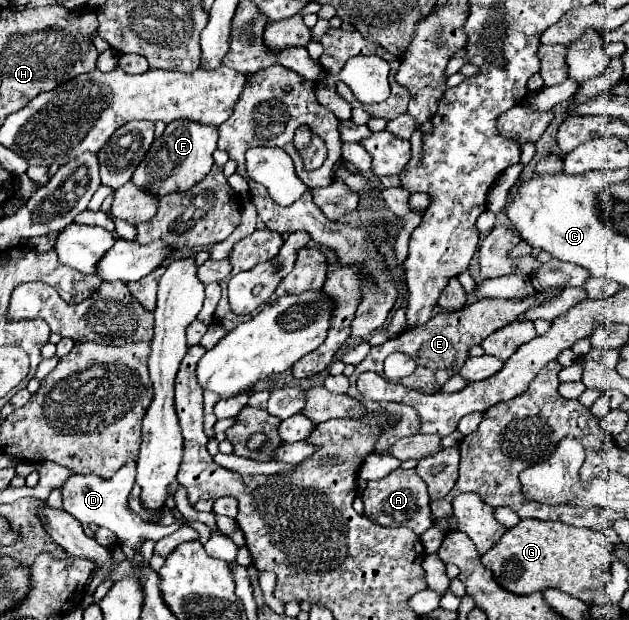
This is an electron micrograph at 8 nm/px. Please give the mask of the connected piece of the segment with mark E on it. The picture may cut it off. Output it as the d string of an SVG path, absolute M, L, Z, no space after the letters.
M546 288L546 290L540 290L532 296L526 296L526 298L518 298L518 300L508 300L508 298L482 298L474 304L468 304L466 308L458 310L458 312L440 312L440 314L434 314L430 318L430 322L422 328L416 328L416 330L406 330L402 332L398 338L390 340L390 342L384 342L380 346L374 346L368 356L356 366L354 374L350 376L350 388L348 388L348 394L352 398L358 398L362 400L360 392L356 390L356 378L360 372L366 372L366 370L374 370L378 372L380 376L384 376L382 372L382 364L386 360L388 354L392 352L404 352L408 354L414 362L416 362L416 370L412 376L404 378L402 384L408 386L408 388L416 388L418 392L424 392L424 394L432 394L432 392L438 392L454 374L458 374L458 370L464 366L464 362L468 360L468 352L472 346L476 344L482 344L484 338L488 338L490 334L494 334L496 330L520 320L530 308L536 308L540 304L544 304L546 300L552 300L558 296L562 288Z

